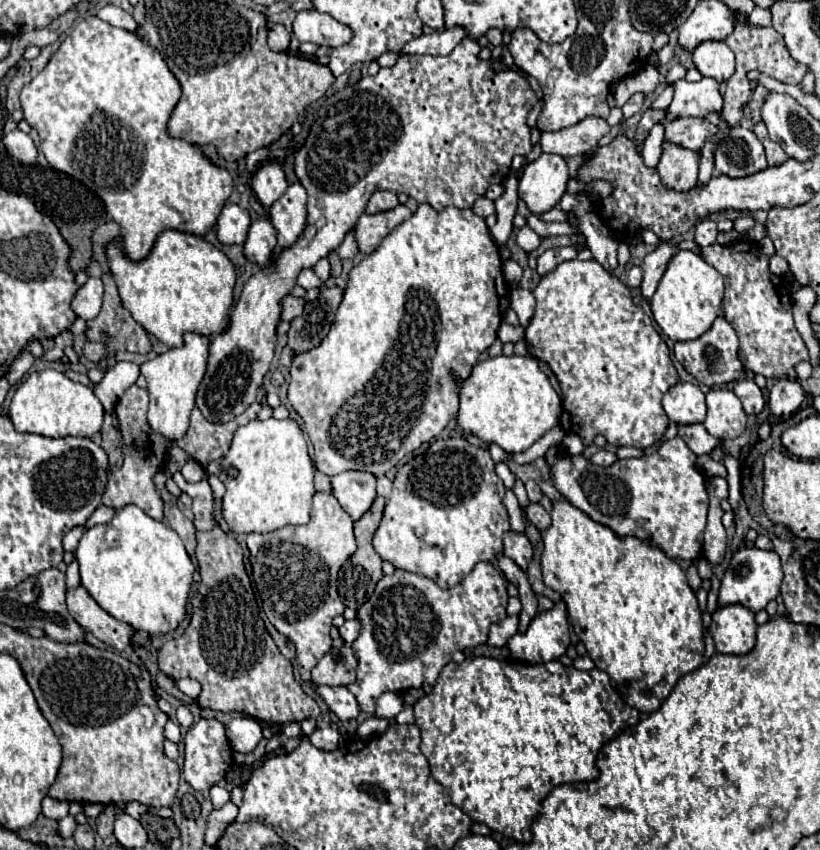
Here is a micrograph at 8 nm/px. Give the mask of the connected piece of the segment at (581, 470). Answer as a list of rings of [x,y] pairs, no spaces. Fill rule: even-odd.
[[[673,437],[659,445],[653,455],[643,455],[635,459],[617,459],[611,467],[595,467],[583,455],[567,457],[559,455],[559,447],[551,447],[545,455],[553,483],[557,491],[593,521],[609,527],[621,537],[639,537],[651,539],[655,547],[665,551],[667,557],[679,557],[685,561],[697,561],[703,549],[703,531],[707,525],[707,511],[709,511],[709,495],[707,495],[707,479],[703,471],[697,467],[697,455],[683,443],[683,439]]]

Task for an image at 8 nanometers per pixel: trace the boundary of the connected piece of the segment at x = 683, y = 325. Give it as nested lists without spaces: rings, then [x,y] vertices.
[[[677,251],[677,255],[669,261],[665,275],[661,277],[657,291],[649,299],[657,325],[671,341],[701,337],[721,313],[721,301],[723,277],[719,275],[719,271],[715,271],[715,267],[705,263],[693,251]]]

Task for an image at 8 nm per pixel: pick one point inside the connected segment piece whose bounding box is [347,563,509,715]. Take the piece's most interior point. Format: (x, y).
(411, 627)

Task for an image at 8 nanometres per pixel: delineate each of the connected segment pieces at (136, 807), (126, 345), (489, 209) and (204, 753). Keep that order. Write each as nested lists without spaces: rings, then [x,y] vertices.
[[[129,801],[129,803],[125,803],[125,813],[129,813],[131,817],[135,817],[135,819],[141,819],[141,815],[143,813],[147,813],[147,805],[145,803],[139,803],[139,801]]]
[[[103,273],[101,275],[101,281],[105,285],[105,293],[103,293],[103,307],[101,307],[101,313],[87,321],[87,331],[85,331],[85,337],[87,341],[97,341],[97,343],[103,343],[105,349],[107,349],[107,355],[99,361],[99,367],[105,371],[105,369],[111,369],[117,361],[115,361],[115,355],[119,351],[133,351],[133,353],[149,353],[151,351],[151,341],[149,341],[149,335],[145,329],[141,329],[139,323],[133,321],[131,313],[121,307],[121,299],[119,299],[119,293],[117,293],[117,287],[115,287],[115,281],[111,279],[111,273]]]
[[[485,196],[478,197],[473,207],[473,212],[480,217],[487,217],[496,212],[495,204],[493,201],[487,199]]]
[[[199,719],[195,725],[189,727],[183,741],[185,741],[185,765],[183,765],[185,781],[193,789],[201,789],[201,791],[211,789],[217,781],[225,777],[227,769],[233,763],[233,751],[225,735],[225,725],[217,719]]]

